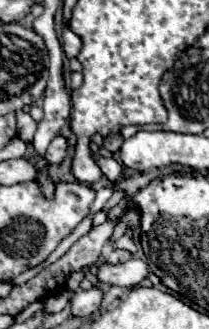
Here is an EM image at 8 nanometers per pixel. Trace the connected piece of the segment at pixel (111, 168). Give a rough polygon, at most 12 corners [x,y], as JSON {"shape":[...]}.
{"shape":[[93,142],[91,152],[111,182],[123,172],[121,162],[105,160]]}

